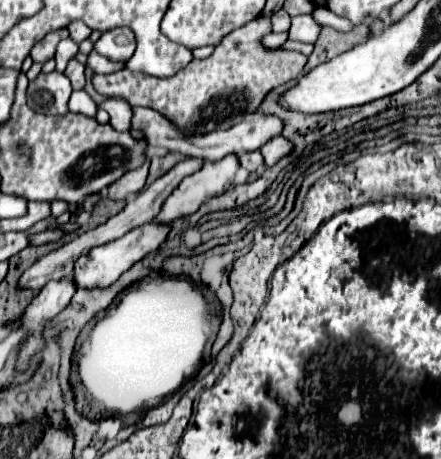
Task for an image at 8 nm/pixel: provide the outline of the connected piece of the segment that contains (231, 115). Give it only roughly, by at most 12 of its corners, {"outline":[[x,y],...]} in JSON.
{"outline":[[259,16],[173,78],[95,74],[103,96],[183,132],[229,128],[297,78],[299,52],[267,52]]}

